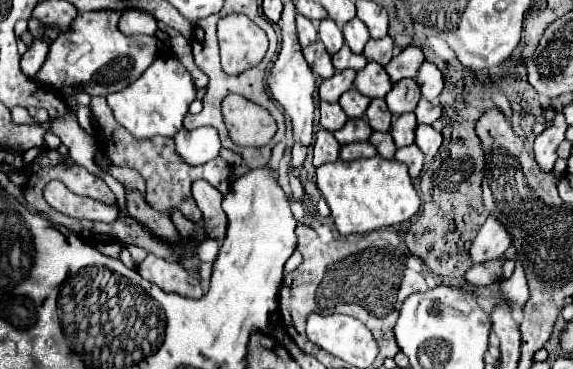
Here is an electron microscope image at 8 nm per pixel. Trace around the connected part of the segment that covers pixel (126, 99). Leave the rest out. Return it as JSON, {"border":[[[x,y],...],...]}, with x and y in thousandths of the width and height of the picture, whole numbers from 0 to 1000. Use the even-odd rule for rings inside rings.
{"border":[[[300,149],[272,154],[269,171],[227,236],[185,263],[202,328],[241,377],[262,377],[269,366],[300,371],[307,355],[318,350],[318,322],[339,268],[342,241],[335,209]]]}

